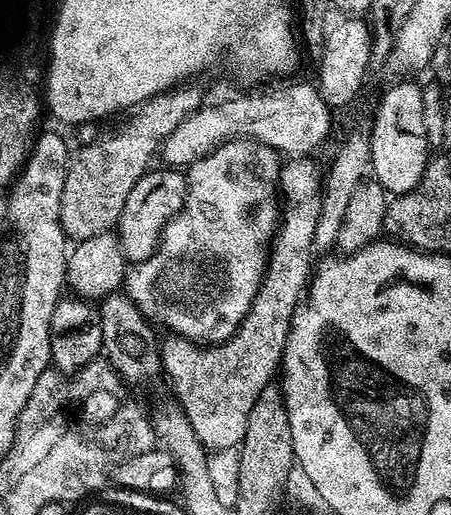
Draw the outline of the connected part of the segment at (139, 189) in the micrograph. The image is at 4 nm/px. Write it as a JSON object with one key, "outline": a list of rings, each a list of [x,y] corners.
{"outline":[[[177,167],[150,168],[131,187],[131,195],[127,195],[127,203],[123,203],[121,217],[117,220],[115,232],[126,262],[136,263],[146,261],[157,251],[157,245],[161,242],[161,232],[178,212],[185,202],[185,186],[187,177]]]}

